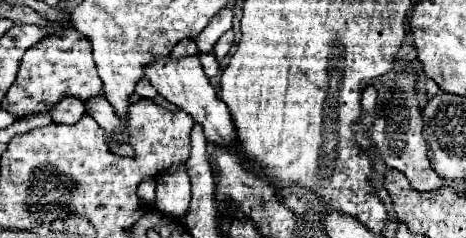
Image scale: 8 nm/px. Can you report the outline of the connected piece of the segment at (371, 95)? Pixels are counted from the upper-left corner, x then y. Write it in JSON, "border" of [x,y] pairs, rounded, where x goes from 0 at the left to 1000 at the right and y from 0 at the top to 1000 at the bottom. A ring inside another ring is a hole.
{"border":[[[788,361],[779,387],[779,471],[800,479],[809,454],[809,378],[800,361]]]}

